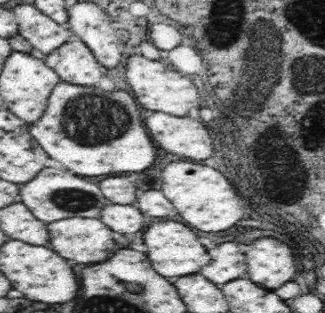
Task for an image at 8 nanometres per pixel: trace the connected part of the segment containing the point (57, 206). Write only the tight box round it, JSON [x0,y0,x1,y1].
[19,168,111,224]

